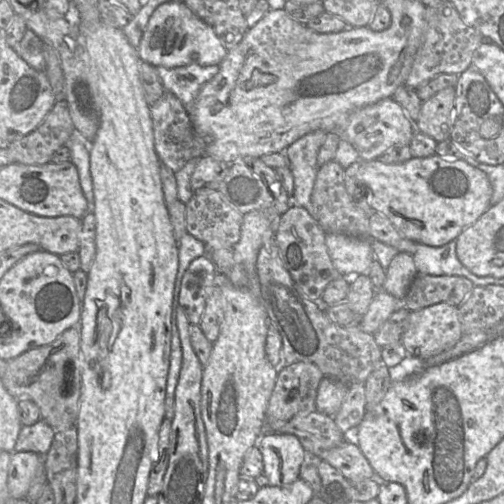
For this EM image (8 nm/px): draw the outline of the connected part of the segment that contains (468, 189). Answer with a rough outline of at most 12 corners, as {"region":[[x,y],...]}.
{"region":[[437,154],[362,161],[371,211],[440,247],[491,206],[487,175]]}

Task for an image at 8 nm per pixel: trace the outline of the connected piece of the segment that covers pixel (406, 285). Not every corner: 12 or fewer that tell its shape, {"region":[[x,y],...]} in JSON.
{"region":[[399,252],[381,289],[404,299],[417,274],[413,255]]}

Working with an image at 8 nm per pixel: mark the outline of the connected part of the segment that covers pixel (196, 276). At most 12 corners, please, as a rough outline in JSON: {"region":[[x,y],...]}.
{"region":[[202,255],[182,276],[178,305],[201,320],[217,268]]}

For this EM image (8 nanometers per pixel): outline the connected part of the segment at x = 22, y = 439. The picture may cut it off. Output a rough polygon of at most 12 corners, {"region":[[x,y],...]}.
{"region":[[44,420],[22,426],[14,452],[44,457],[55,433]]}

